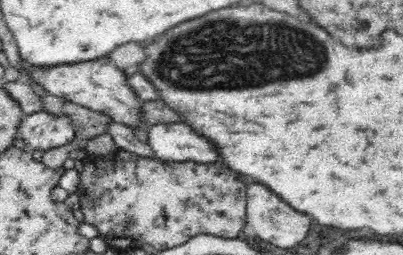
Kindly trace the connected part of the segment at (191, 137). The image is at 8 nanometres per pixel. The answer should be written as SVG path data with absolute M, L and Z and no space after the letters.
M157 122L147 125L147 142L161 160L215 162L217 153L191 127L181 122Z

